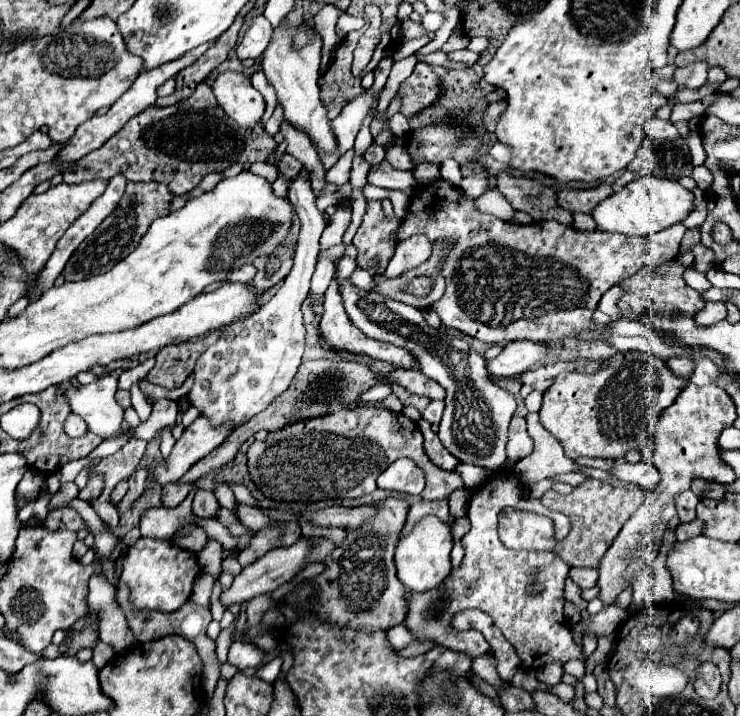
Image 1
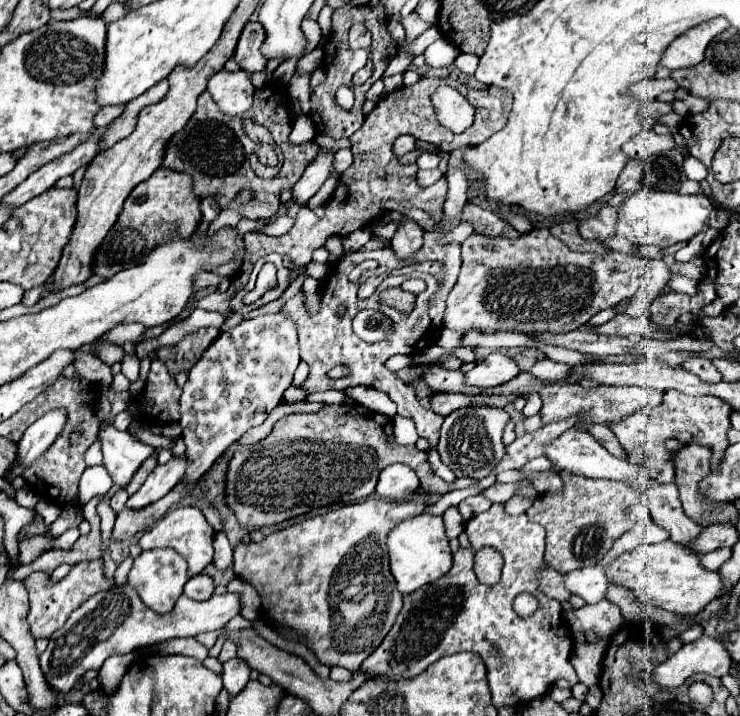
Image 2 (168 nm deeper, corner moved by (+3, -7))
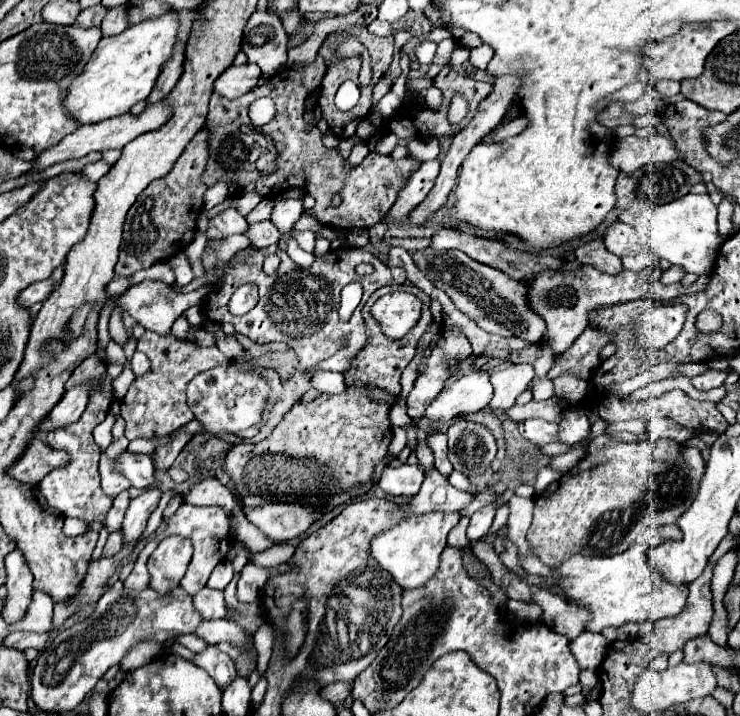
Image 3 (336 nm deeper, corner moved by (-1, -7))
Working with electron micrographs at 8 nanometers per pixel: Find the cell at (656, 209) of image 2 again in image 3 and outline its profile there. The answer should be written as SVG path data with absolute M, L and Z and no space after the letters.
M684 195L672 203L654 207L636 215L636 233L642 243L646 243L660 259L670 261L672 265L682 267L686 273L706 275L712 269L712 261L718 255L722 239L718 235L716 223L716 205L710 201L710 195Z

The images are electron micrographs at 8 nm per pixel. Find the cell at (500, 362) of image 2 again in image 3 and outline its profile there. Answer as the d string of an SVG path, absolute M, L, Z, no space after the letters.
M474 371L440 391L422 413L422 419L428 419L432 423L444 423L456 417L478 413L490 403L492 393L494 389L490 385L488 371Z

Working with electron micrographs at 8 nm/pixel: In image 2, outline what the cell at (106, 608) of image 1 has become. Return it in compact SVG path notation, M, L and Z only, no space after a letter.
M134 651L126 655L110 655L102 669L98 671L99 685L102 691L109 695L113 693L122 680L122 675L134 663Z

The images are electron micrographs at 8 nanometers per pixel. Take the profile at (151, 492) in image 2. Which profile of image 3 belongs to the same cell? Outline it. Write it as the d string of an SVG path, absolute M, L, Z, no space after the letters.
M152 487L148 491L142 491L136 499L130 501L130 507L128 507L124 523L122 523L122 543L124 545L132 545L134 541L138 541L142 537L150 513L158 507L160 495L162 495L162 491Z

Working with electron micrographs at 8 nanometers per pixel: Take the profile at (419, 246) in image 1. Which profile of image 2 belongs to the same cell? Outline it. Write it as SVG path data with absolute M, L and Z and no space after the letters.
M404 219L396 231L396 235L392 237L392 251L396 253L398 259L410 259L412 255L416 255L422 249L422 235L424 229L410 219Z

